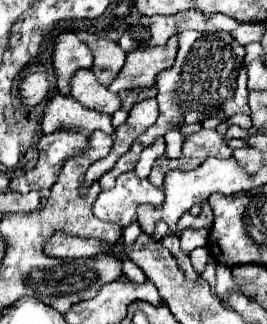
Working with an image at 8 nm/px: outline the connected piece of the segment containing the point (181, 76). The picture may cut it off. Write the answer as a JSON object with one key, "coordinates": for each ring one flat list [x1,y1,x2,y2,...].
{"coordinates":[[181,31,179,33,179,49,177,59,171,69,165,69,157,75,157,103,159,103,159,119,151,125,143,135,137,137,129,153,121,155,115,167,99,179,101,189,111,189,125,171,133,171,135,159,139,153,153,145,157,137,163,137,171,129,181,129,189,123,201,123,209,117,231,117,235,113,249,113,247,105,247,69,245,69,245,47,239,45,229,33,201,33,201,31]]}

